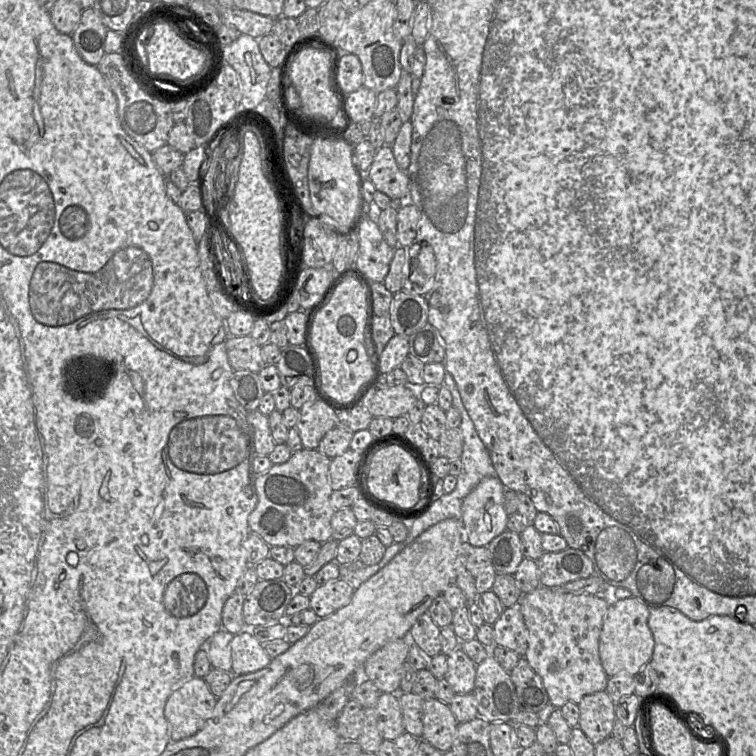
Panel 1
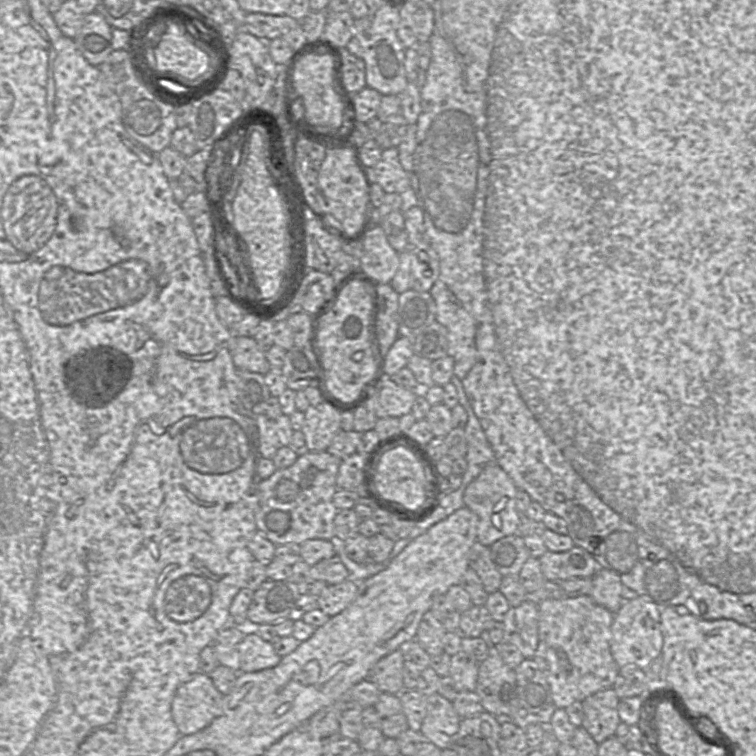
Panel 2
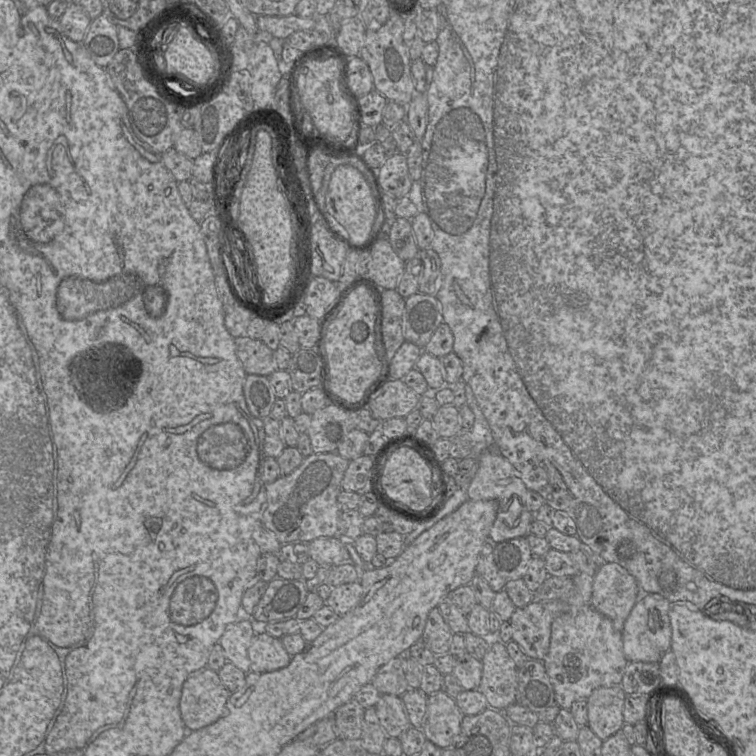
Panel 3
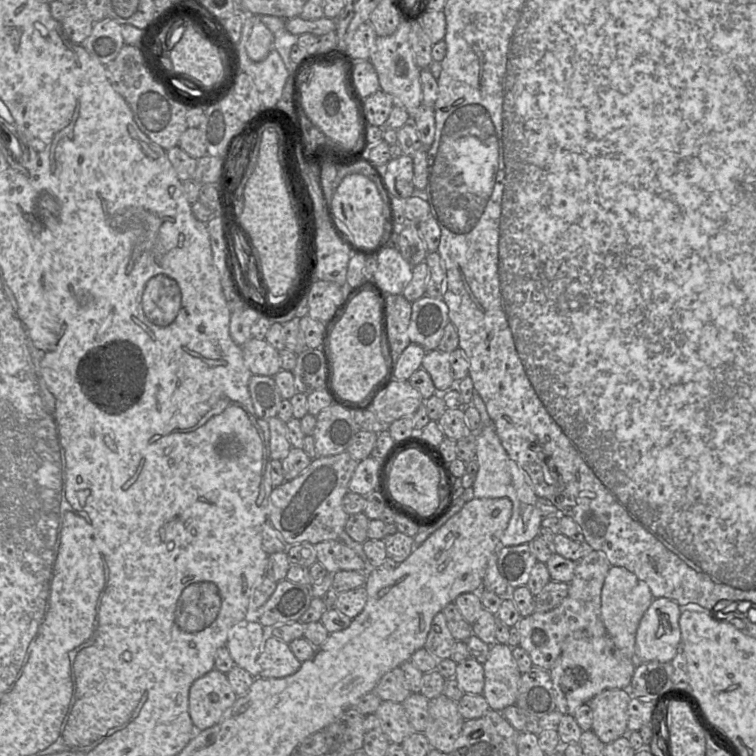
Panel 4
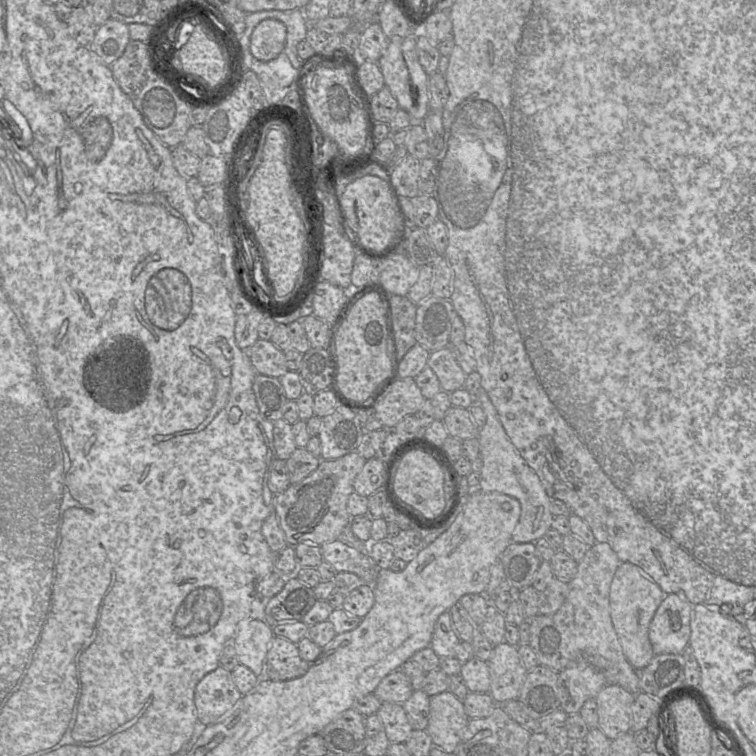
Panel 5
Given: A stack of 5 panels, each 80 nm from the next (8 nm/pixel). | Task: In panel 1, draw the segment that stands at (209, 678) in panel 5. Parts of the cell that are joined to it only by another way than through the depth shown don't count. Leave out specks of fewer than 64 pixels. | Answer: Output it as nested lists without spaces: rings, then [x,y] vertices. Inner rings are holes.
[[[193,677],[173,692],[164,708],[170,741],[188,738],[202,729],[216,703],[216,696],[203,678]]]

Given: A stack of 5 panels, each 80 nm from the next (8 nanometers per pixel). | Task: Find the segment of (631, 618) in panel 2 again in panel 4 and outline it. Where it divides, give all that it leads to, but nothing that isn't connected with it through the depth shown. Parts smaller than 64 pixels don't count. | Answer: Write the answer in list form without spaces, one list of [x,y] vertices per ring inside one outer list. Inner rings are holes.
[[[654,598],[643,615],[635,637],[637,663],[671,662],[680,652],[681,606],[667,598]]]

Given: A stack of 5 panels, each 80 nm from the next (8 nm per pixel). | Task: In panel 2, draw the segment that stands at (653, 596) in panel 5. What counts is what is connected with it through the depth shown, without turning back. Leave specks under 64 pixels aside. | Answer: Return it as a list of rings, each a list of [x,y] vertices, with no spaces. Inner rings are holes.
[[[599,568],[592,577],[592,599],[615,614],[621,606],[630,600],[624,600],[623,588],[620,576],[608,568]]]

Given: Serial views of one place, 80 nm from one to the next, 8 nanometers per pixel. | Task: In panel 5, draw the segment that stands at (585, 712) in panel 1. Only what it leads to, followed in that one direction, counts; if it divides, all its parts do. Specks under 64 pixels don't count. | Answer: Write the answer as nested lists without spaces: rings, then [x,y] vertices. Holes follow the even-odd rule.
[[[607,684],[597,694],[598,728],[611,741],[631,731],[635,695],[619,685]]]

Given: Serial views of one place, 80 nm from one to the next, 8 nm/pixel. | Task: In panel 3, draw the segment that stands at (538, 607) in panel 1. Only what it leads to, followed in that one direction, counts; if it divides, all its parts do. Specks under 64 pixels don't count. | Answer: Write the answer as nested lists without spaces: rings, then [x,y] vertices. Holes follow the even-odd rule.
[[[591,606],[578,613],[561,614],[553,621],[549,651],[542,662],[553,685],[556,704],[566,710],[598,688],[620,686],[629,663],[623,653],[621,632]]]

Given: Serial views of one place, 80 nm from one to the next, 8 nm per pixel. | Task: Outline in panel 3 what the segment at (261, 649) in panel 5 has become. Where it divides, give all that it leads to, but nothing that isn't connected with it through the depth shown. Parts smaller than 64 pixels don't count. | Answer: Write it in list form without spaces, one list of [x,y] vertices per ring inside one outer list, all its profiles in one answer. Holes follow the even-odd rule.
[[[241,617],[225,630],[218,642],[227,661],[245,673],[250,672],[248,648],[255,635],[250,619]]]

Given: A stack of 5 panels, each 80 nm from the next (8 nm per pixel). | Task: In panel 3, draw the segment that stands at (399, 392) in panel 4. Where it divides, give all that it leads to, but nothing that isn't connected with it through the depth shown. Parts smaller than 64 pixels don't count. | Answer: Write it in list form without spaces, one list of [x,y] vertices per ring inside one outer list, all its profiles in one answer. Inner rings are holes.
[[[391,379],[370,400],[369,410],[380,421],[406,417],[418,408],[420,396],[401,379]]]

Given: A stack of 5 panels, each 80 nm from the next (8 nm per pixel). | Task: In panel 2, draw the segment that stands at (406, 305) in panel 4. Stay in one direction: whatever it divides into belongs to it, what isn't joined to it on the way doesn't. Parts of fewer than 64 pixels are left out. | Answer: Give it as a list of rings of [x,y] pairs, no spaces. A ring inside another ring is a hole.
[[[377,284],[379,310],[376,319],[376,337],[381,353],[386,356],[399,337],[398,298],[399,294],[389,284]]]

